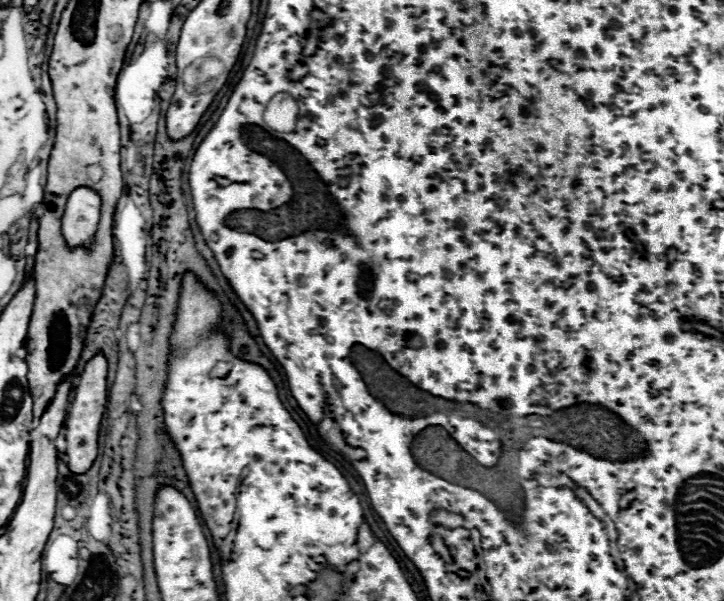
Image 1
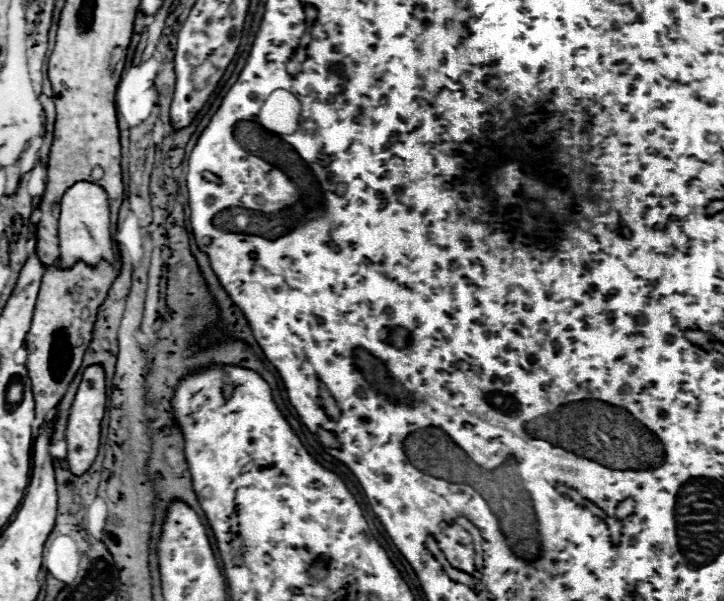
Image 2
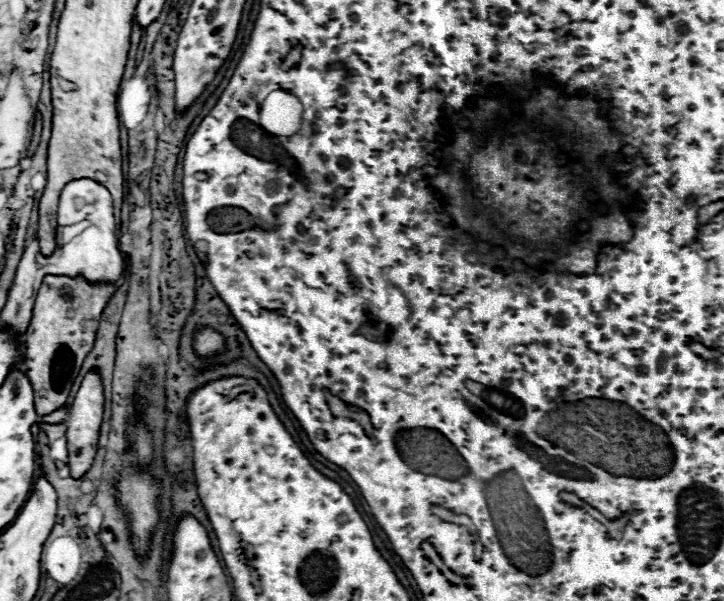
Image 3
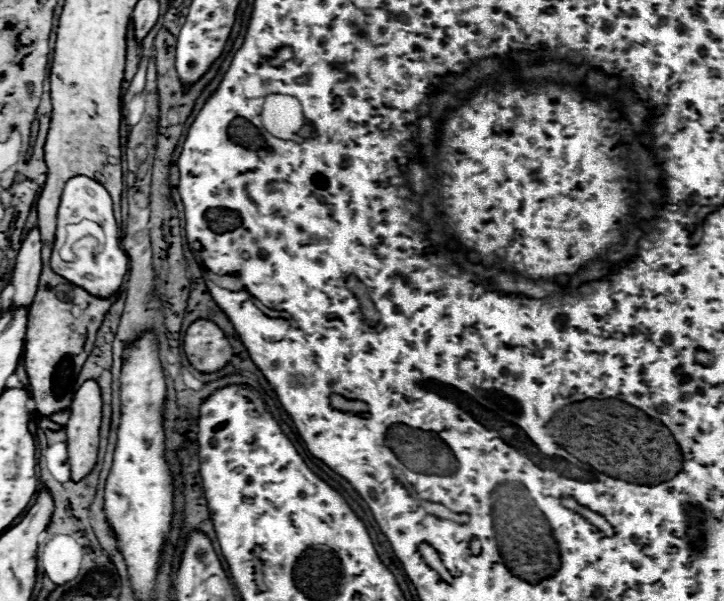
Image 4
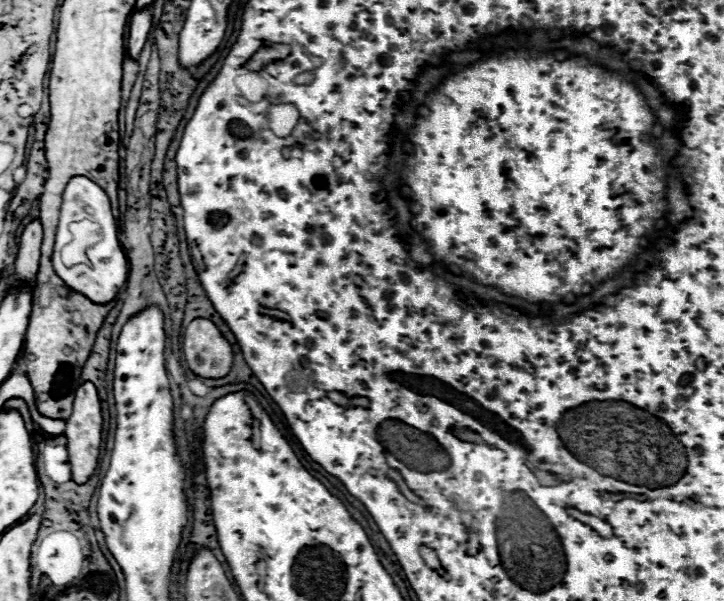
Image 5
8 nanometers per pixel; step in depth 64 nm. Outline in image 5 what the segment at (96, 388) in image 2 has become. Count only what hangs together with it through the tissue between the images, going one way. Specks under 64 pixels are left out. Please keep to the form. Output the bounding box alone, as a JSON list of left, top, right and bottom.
[64,382,102,484]

